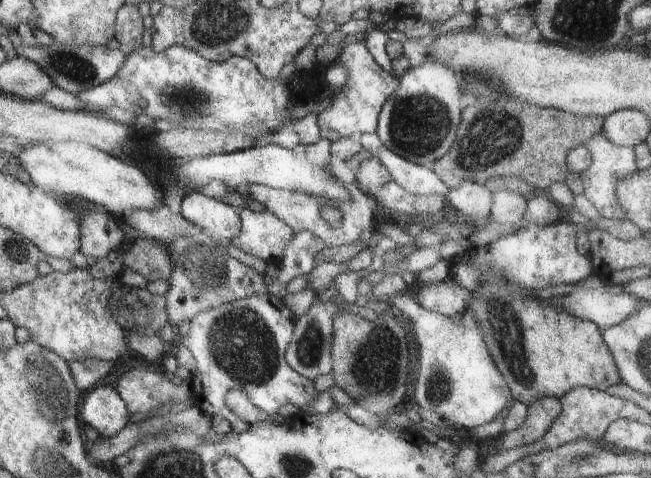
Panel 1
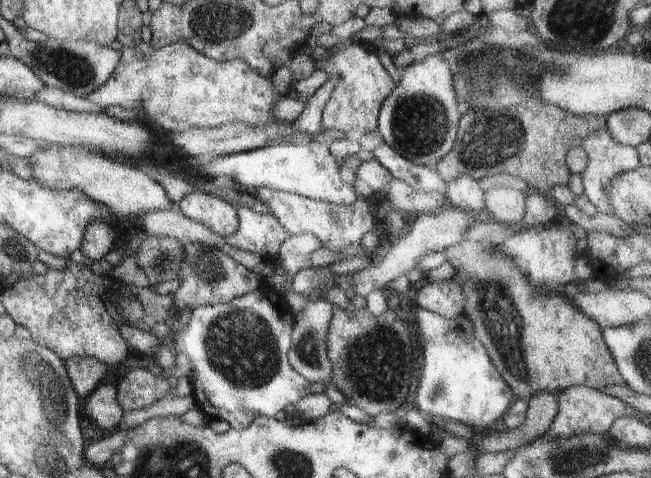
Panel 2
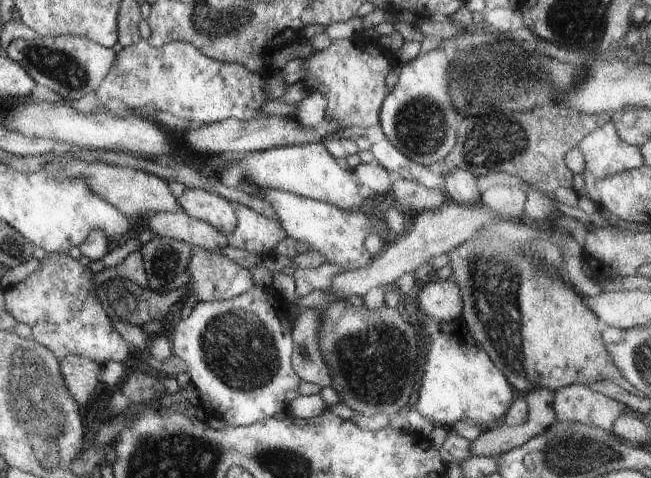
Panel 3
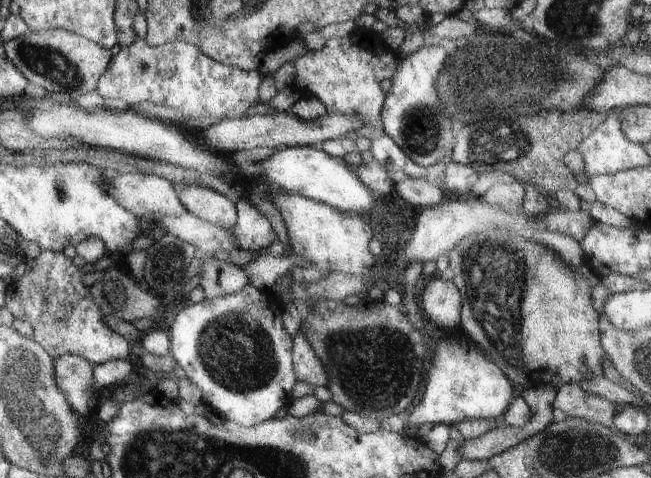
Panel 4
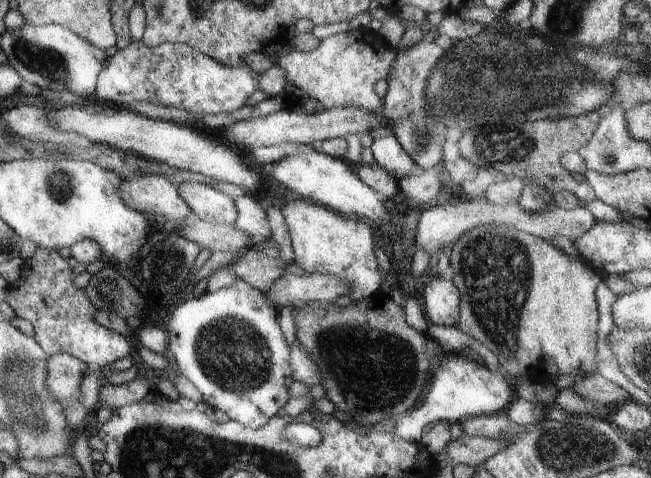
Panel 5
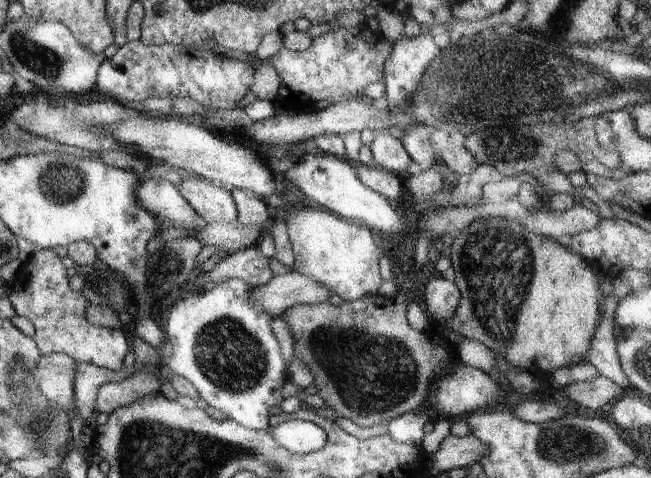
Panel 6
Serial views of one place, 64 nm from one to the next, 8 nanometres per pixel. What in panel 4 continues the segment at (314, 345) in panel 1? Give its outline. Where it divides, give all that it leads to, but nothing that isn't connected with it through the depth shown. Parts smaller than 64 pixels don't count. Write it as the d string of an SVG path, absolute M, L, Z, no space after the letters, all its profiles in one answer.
M303 334L293 336L291 360L293 360L293 374L295 374L297 382L307 382L313 388L327 386L327 372L323 370L321 362L317 360L315 352L311 350L311 346Z

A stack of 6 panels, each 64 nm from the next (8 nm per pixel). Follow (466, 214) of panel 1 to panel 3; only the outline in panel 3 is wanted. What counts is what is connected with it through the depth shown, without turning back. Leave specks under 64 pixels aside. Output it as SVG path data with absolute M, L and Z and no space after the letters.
M447 170L443 174L443 192L457 204L477 204L481 194L477 190L477 176L469 170Z

